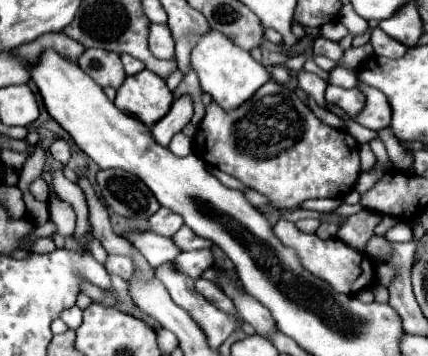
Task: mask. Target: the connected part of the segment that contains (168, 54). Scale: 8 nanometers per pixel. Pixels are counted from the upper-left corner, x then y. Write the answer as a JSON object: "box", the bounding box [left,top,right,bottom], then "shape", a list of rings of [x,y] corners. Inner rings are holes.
{"box":[149,23,175,59],"shape":[[[159,23],[149,25],[149,49],[159,59],[175,57],[175,41],[167,25],[159,25]]]}

